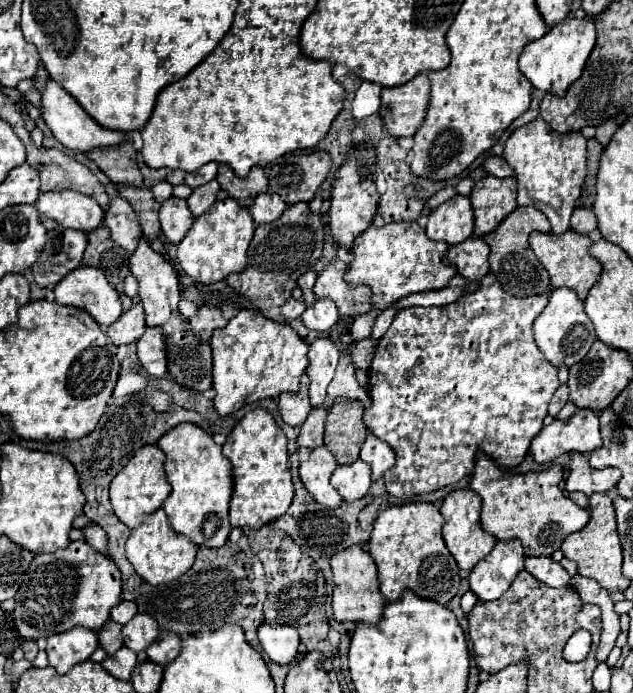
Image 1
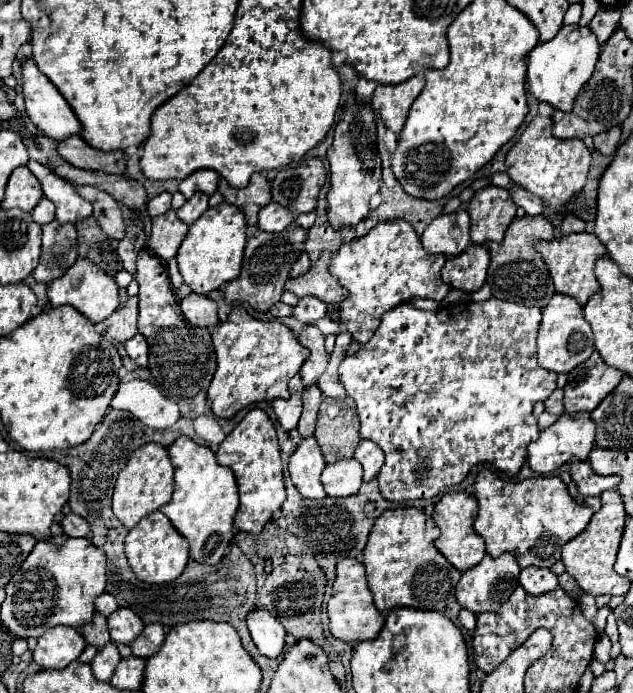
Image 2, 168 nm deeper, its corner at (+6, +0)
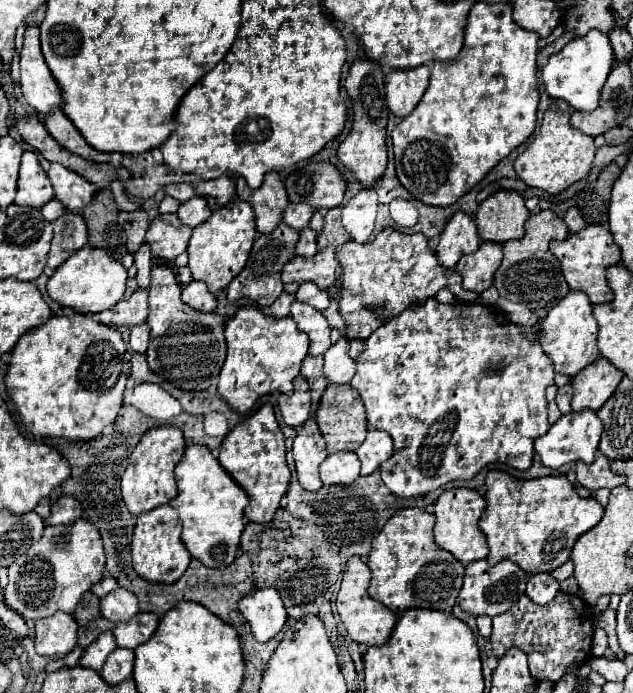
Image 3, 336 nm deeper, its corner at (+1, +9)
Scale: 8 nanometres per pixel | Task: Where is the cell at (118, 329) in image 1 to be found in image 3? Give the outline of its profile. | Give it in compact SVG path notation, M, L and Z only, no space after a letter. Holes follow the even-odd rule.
M136 288L136 292L128 300L120 300L116 306L112 306L106 312L98 314L98 322L112 326L112 328L134 328L138 324L144 324L148 316L148 290Z

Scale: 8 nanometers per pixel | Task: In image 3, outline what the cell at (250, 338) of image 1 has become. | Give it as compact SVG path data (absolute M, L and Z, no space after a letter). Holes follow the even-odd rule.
M240 306L236 310L236 314L226 322L224 328L224 336L226 336L226 344L228 344L228 354L226 354L226 362L220 370L220 382L218 382L218 394L228 402L228 406L234 412L246 412L254 406L254 402L270 392L284 392L284 394L292 394L292 380L300 374L300 364L308 354L308 336L302 334L296 326L296 322L286 316L286 318L274 318L264 314L260 308L254 306Z

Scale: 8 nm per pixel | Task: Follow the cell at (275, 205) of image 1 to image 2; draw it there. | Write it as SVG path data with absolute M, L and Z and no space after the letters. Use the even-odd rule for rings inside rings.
M269 203L267 207L263 207L259 211L259 229L261 231L273 231L273 233L281 233L285 231L285 227L289 227L295 221L295 215L277 205L277 203Z

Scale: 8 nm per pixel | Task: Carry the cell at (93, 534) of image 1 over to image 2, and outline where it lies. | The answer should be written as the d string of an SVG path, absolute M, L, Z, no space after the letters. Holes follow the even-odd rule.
M75 513L65 515L59 525L63 529L63 535L67 535L67 537L87 537L87 533L91 531L89 523L85 519L81 519L79 515L75 515Z

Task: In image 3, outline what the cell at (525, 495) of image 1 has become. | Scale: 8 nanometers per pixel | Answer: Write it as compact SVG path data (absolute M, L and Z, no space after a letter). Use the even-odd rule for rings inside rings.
M490 470L486 474L486 510L480 518L490 546L488 562L496 564L508 558L524 572L552 572L570 558L578 536L596 526L602 514L604 508L592 496L578 496L564 474L518 480L508 472Z

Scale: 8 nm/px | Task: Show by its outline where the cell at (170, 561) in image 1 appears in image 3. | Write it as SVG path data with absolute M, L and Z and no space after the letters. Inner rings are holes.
M168 504L158 506L158 508L138 516L136 526L134 526L134 536L132 536L132 562L134 562L134 570L144 580L172 584L184 574L192 556L186 550L184 542L180 540L180 530L182 530L182 526L180 526L178 514Z

